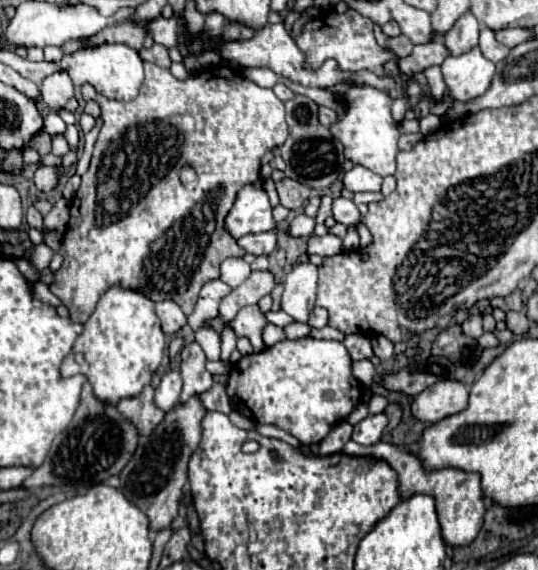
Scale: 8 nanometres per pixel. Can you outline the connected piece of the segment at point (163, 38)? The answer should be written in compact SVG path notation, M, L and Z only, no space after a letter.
M172 16L172 18L156 18L150 22L150 32L152 32L152 38L154 42L166 46L166 48L174 48L176 46L176 40L178 40L178 26L180 24L186 24L184 18L178 18L178 16Z

